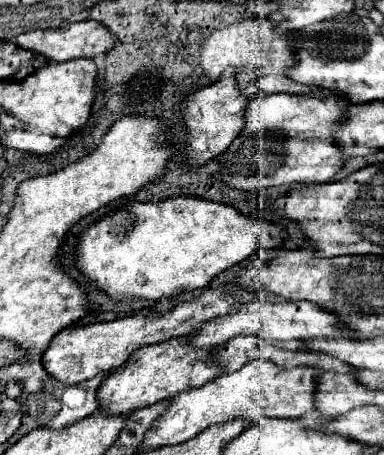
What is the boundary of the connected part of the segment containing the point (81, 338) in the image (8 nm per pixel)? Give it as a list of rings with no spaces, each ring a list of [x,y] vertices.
[[[224,286],[208,288],[198,298],[190,302],[182,302],[164,314],[150,316],[128,316],[114,322],[96,322],[90,326],[72,326],[58,332],[52,338],[50,348],[42,356],[42,364],[50,376],[66,384],[78,384],[88,380],[100,372],[110,372],[120,368],[134,350],[148,344],[158,344],[176,336],[188,336],[196,332],[204,322],[226,316],[228,312],[236,312],[240,302],[236,296],[228,296]]]

